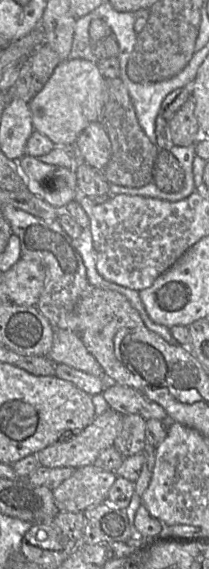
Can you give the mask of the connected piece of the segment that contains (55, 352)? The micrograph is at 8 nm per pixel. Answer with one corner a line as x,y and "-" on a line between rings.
54,328
53,344
47,357
55,364
65,364
99,377
103,380
105,386
115,384
86,349
77,332

